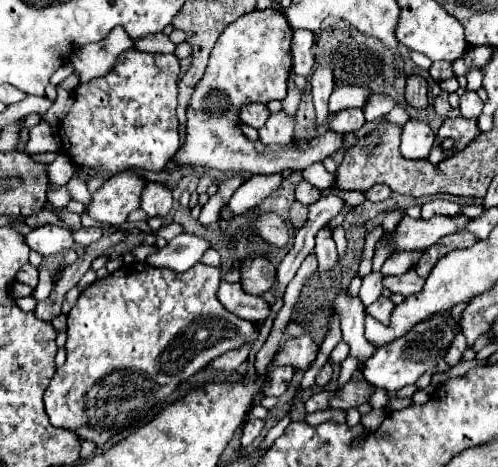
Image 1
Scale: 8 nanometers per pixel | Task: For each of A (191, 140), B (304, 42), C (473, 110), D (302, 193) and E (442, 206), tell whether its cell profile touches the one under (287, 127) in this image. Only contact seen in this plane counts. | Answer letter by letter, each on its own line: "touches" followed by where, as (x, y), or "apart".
A: touches (273, 144)
B: apart
C: apart
D: apart
E: apart

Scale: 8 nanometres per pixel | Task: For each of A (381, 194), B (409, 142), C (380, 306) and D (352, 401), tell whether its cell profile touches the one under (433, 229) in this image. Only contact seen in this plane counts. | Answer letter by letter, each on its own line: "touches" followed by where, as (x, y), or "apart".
A: apart
B: apart
C: apart
D: apart

